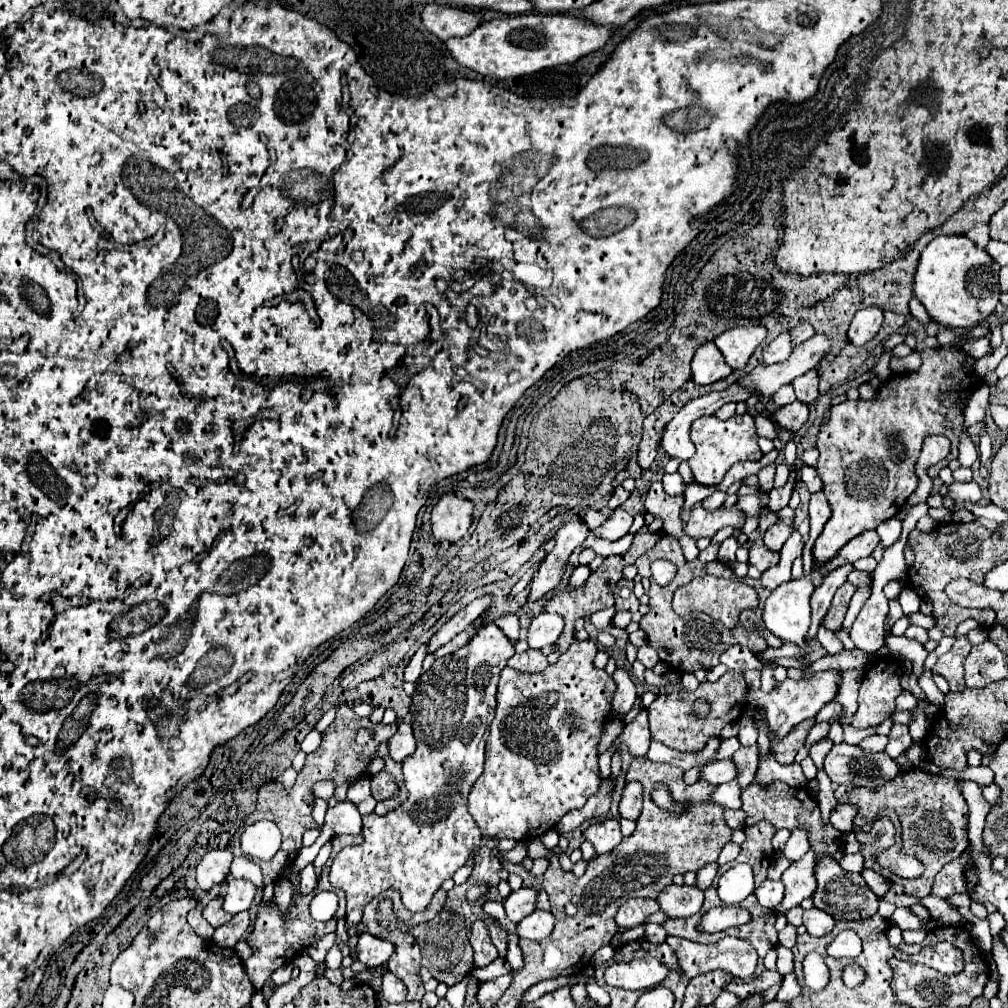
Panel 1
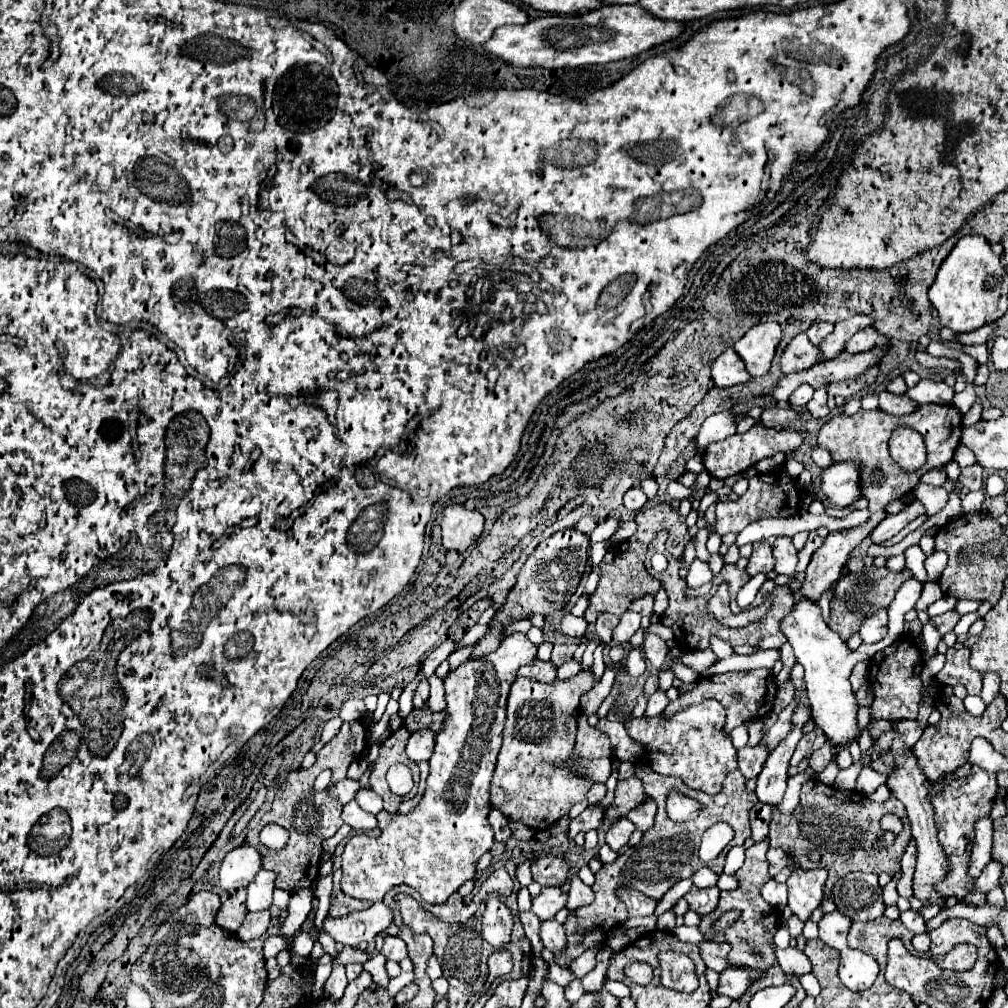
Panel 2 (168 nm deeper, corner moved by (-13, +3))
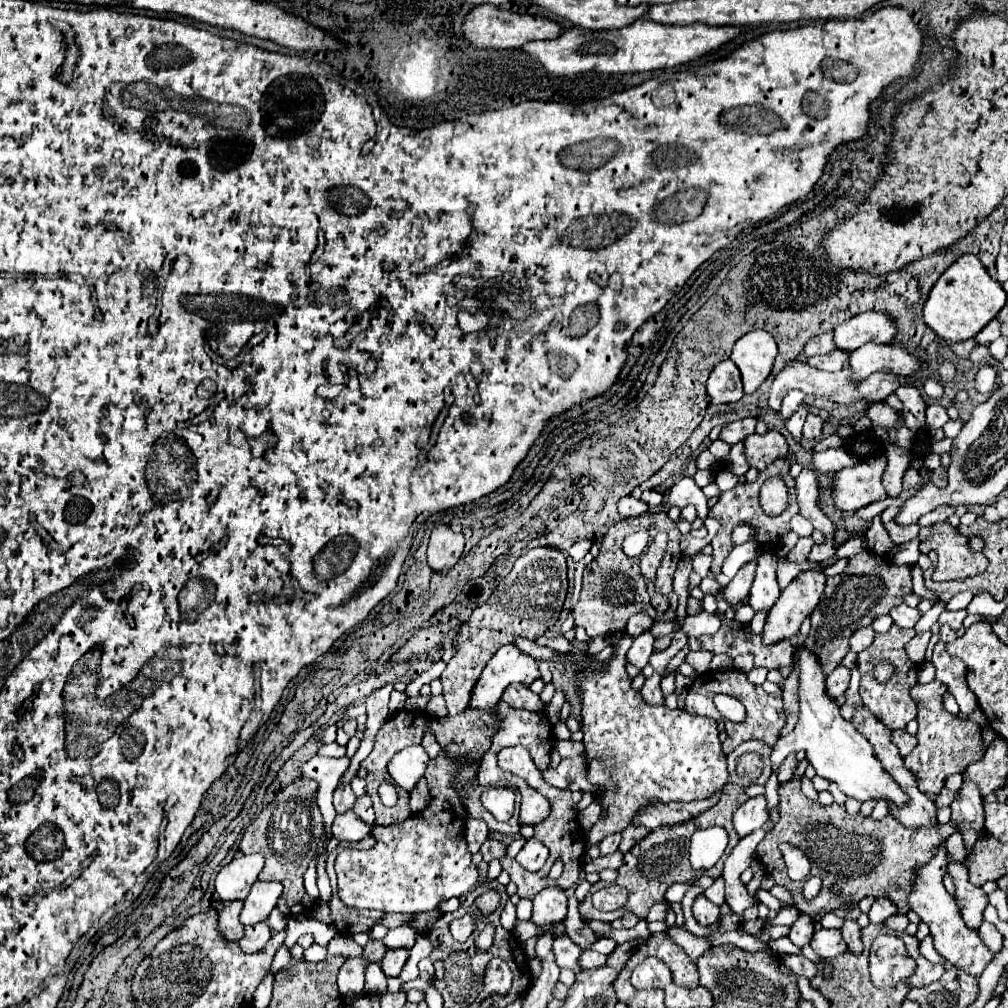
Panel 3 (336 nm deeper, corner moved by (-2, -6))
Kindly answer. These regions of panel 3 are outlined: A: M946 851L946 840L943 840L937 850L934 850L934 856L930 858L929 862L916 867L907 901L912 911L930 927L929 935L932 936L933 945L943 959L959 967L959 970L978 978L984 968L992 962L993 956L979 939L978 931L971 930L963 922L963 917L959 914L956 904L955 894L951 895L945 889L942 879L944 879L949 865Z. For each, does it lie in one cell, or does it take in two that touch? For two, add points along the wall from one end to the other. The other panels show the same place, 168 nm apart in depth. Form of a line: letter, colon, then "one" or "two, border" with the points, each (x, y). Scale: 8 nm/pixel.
A: one

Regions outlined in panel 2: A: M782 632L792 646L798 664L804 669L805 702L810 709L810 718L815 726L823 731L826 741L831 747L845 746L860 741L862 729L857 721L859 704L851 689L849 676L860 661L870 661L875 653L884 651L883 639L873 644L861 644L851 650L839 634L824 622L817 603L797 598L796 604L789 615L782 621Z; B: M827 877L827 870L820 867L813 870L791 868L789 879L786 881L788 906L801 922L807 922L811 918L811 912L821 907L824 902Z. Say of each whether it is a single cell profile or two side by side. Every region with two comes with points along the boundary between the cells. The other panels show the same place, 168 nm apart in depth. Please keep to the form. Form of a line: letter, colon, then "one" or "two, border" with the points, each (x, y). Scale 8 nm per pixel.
A: one
B: one

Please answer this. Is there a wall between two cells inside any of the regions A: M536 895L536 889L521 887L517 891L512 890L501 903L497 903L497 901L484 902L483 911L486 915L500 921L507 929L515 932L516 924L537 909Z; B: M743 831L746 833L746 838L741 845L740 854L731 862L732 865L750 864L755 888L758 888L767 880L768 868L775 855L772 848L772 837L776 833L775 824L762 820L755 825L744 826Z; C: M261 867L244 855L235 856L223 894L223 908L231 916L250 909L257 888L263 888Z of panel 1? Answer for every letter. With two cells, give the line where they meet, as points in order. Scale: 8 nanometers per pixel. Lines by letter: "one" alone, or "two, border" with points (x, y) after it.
A: two, border (503, 902), (504, 915), (516, 923)
B: one
C: two, border (229, 877), (247, 879), (256, 888)

